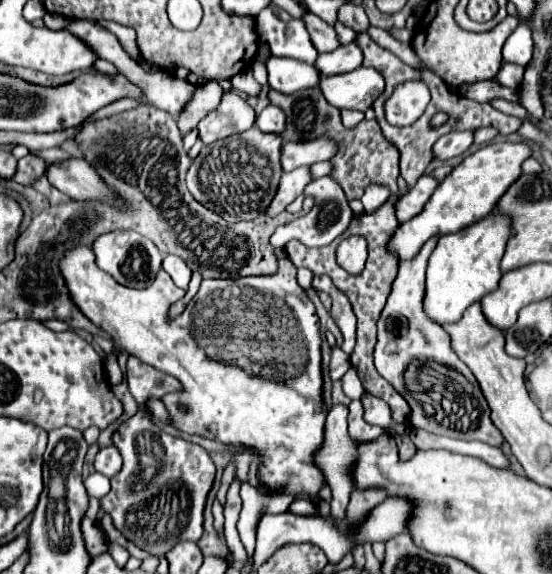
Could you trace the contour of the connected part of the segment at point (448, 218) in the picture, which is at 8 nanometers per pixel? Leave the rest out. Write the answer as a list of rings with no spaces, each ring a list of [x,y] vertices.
[[[508,141],[492,143],[468,155],[438,185],[438,189],[426,203],[424,211],[396,229],[396,233],[388,243],[388,249],[396,253],[400,259],[412,259],[432,235],[456,233],[484,219],[490,213],[490,209],[496,207],[496,203],[500,201],[500,195],[504,195],[504,191],[508,191],[508,187],[522,175],[522,163],[528,157],[532,157],[532,149],[526,143],[508,143]]]

